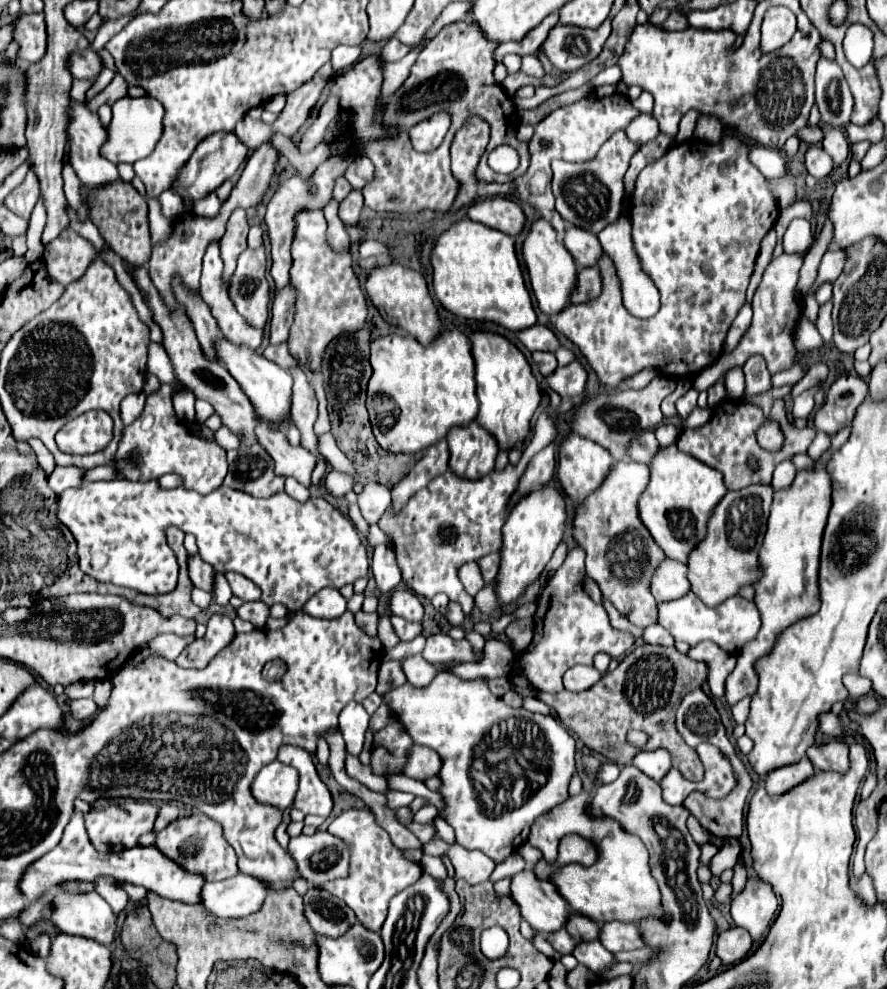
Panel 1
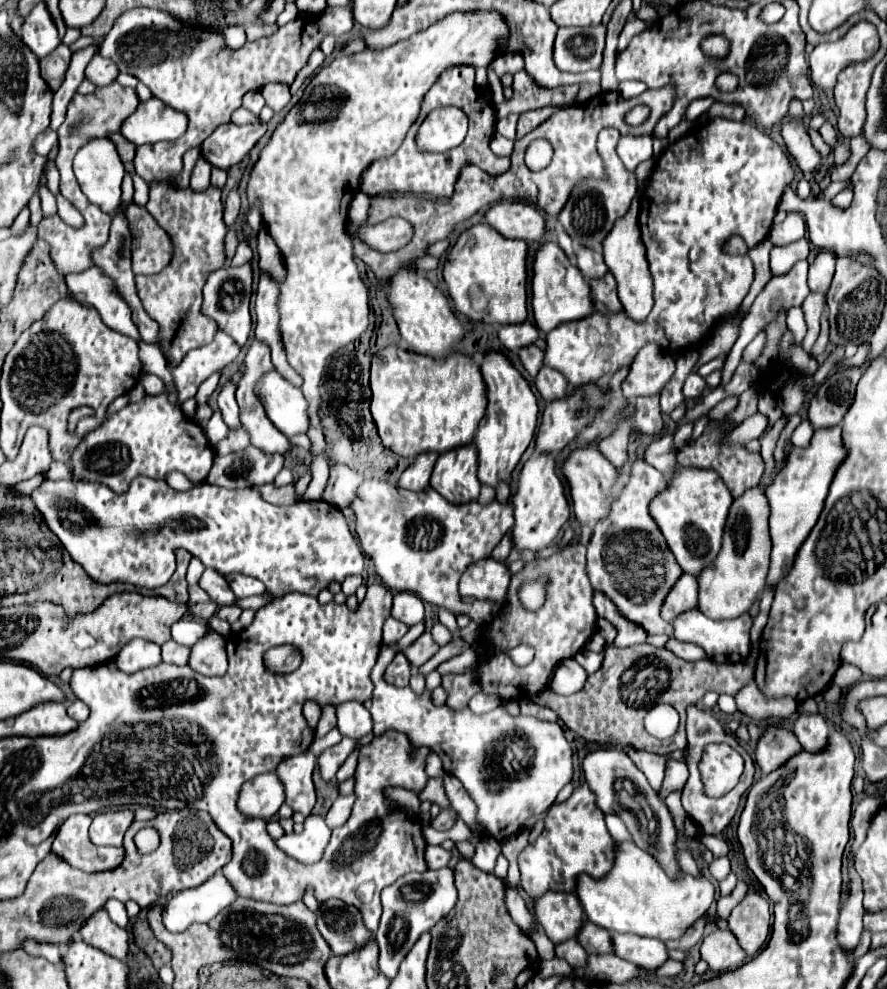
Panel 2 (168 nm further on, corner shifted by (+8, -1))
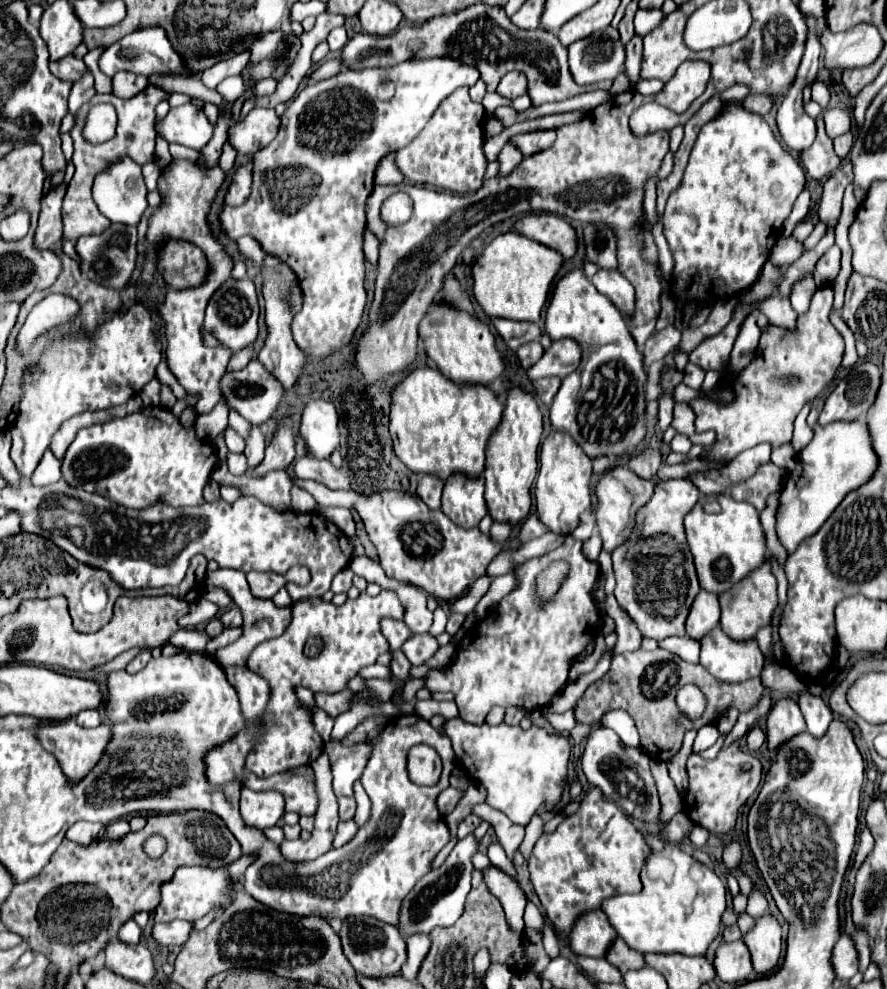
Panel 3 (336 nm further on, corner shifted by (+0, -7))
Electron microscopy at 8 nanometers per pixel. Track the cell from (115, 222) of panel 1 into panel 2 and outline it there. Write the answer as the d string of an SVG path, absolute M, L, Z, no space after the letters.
M128 204L124 216L132 234L132 270L134 274L158 274L170 258L170 238L158 228L152 214L138 204Z

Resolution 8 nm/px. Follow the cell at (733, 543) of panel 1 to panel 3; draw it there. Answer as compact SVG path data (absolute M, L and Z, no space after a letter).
M770 562L762 564L762 568L756 568L756 572L750 572L746 580L738 582L738 588L734 592L726 592L726 596L720 596L720 608L722 608L722 620L720 628L734 640L752 640L756 638L756 632L772 622L774 610L778 608L778 596L776 596L776 578L770 570Z

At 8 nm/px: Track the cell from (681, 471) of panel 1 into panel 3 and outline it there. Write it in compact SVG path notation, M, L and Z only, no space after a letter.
M702 496L684 520L690 552L698 572L700 586L712 594L724 594L746 574L756 570L768 554L760 514L752 504L738 502L732 496Z

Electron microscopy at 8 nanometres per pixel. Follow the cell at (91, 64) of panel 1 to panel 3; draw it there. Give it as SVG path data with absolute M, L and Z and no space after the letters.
M118 72L118 76L112 78L114 94L120 98L134 98L148 86L148 78L134 72Z

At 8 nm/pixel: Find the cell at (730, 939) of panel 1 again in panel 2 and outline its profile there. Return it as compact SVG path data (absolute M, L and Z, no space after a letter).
M714 930L700 946L702 960L708 962L710 970L726 972L744 964L746 954L730 930Z

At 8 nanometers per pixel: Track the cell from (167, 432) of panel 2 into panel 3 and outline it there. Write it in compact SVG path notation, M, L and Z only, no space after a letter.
M142 408L124 418L78 430L62 458L62 478L72 488L106 496L110 502L142 510L164 502L174 508L204 504L204 486L216 468L216 454L194 430L186 430L168 410Z

